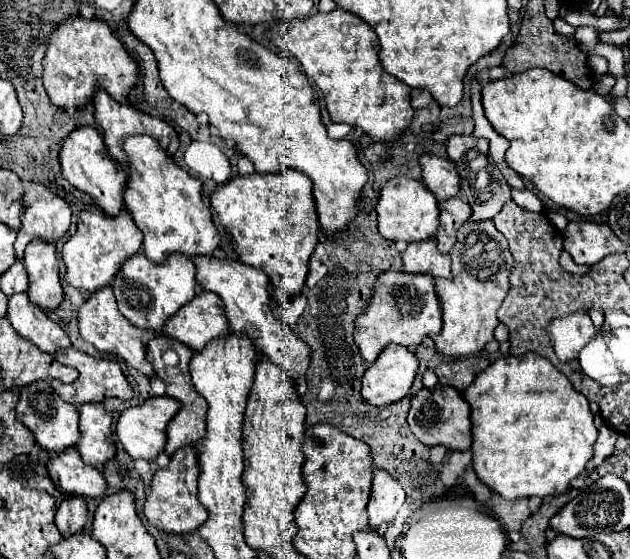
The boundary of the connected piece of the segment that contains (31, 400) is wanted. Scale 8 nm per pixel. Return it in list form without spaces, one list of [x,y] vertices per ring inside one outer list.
[[[46,381],[40,383],[30,383],[28,387],[20,389],[20,401],[16,405],[16,417],[30,427],[30,431],[36,437],[36,443],[42,445],[44,449],[52,451],[52,453],[60,453],[68,447],[74,447],[80,439],[80,431],[78,431],[78,409],[72,407],[70,403],[64,403],[56,391],[52,391],[52,387]]]

